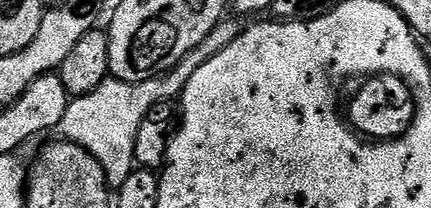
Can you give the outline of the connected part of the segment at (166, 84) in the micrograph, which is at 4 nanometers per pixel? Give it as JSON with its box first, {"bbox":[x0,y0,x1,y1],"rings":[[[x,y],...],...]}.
{"bbox":[59,18,245,190],"rings":[[[240,18],[220,20],[218,26],[214,26],[214,30],[203,42],[194,46],[194,50],[190,50],[190,54],[186,54],[186,58],[182,58],[182,62],[174,65],[170,72],[158,74],[153,80],[141,84],[127,84],[109,78],[102,82],[102,86],[98,86],[98,90],[69,99],[66,114],[62,114],[59,135],[87,150],[102,166],[108,179],[109,189],[118,190],[122,182],[126,182],[126,178],[130,178],[130,174],[137,167],[134,142],[138,138],[138,130],[142,122],[149,119],[151,112],[148,111],[163,100],[172,100],[175,96],[177,99],[190,82],[190,78],[194,78],[194,70],[198,70],[198,66],[206,66],[210,58],[222,54],[222,50],[226,50],[226,46],[230,46],[234,38],[244,33],[245,27],[245,21]]]}

